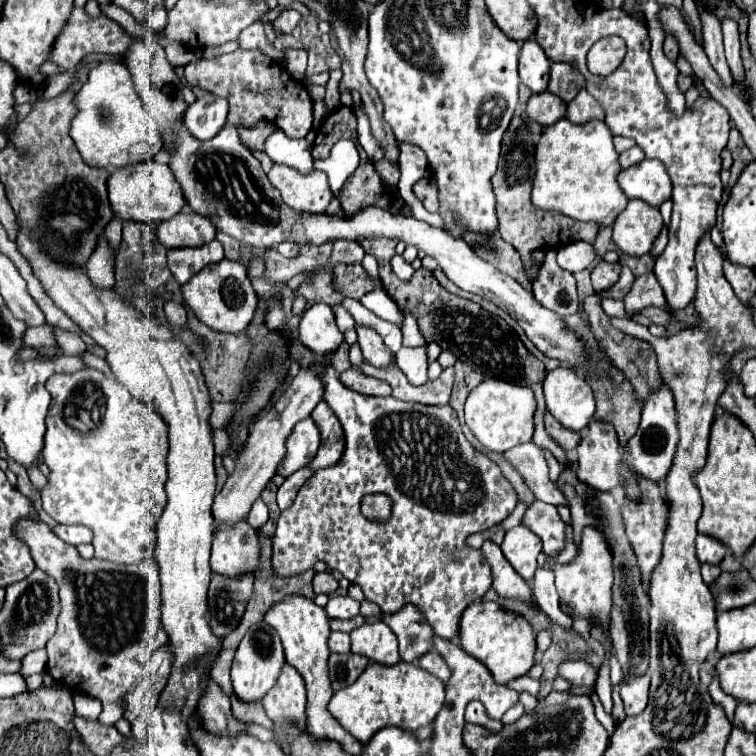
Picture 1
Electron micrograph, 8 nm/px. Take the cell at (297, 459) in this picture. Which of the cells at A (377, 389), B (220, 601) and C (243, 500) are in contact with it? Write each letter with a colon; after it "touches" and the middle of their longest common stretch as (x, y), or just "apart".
A: apart
B: apart
C: touches (286, 442)

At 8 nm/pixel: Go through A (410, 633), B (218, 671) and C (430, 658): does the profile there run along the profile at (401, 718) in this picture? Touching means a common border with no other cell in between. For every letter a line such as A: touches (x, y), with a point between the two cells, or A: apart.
A: touches (408, 661)
B: apart
C: touches (431, 673)

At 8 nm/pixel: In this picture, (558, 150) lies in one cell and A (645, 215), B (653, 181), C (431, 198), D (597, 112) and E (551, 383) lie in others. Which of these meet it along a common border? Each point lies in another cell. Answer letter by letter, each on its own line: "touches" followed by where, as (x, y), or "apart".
A: touches (620, 212)
B: touches (620, 186)
C: apart
D: touches (583, 123)
E: apart

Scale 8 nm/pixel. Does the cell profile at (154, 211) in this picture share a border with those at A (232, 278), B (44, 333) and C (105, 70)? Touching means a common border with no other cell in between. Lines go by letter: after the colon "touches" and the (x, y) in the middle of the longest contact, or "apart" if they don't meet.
A: apart
B: apart
C: touches (132, 164)

